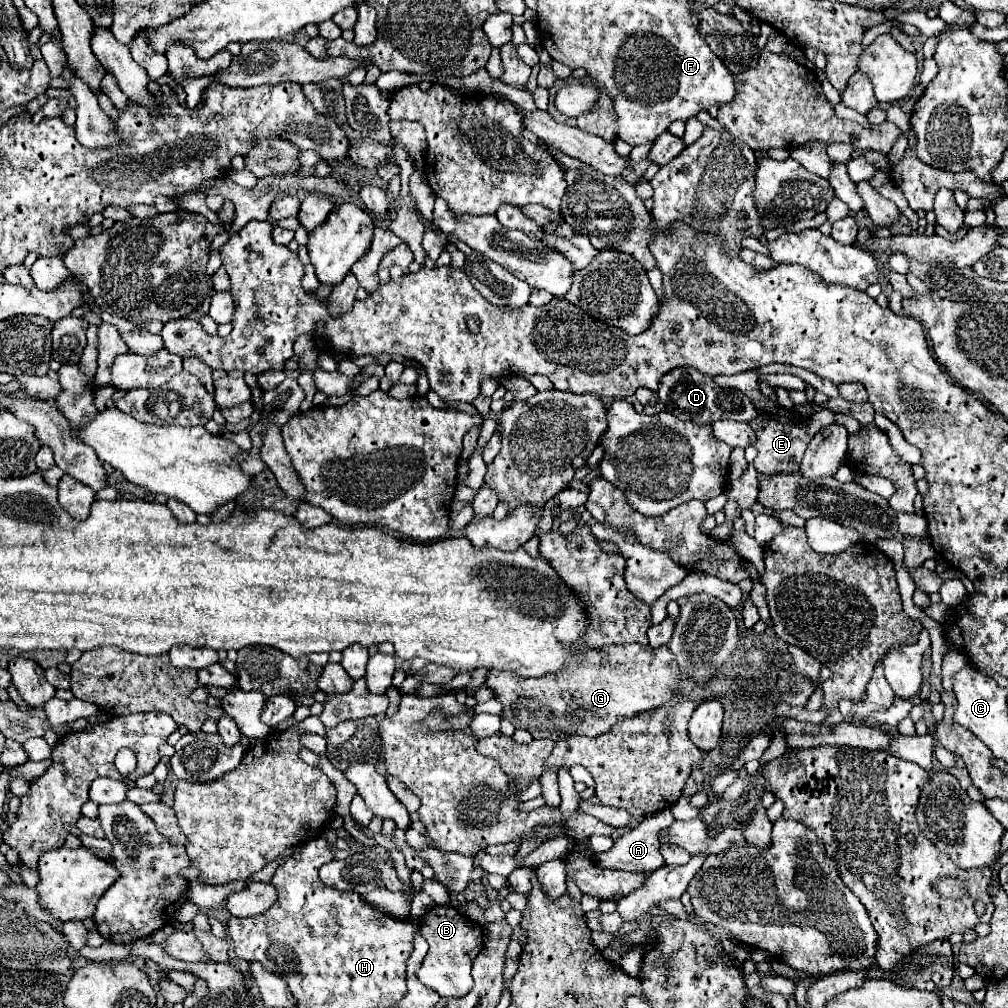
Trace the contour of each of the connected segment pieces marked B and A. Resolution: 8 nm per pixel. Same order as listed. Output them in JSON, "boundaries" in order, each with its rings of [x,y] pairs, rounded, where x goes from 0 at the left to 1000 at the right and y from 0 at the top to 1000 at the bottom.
{"boundaries":[[[[446,899],[427,901],[419,909],[417,919],[419,919],[419,923],[417,923],[419,929],[427,937],[427,942],[425,942],[417,962],[413,964],[415,972],[421,978],[435,984],[438,990],[454,990],[454,988],[460,988],[462,984],[466,984],[466,980],[470,976],[468,968],[466,968],[466,960],[468,960],[470,948],[478,940],[478,919],[470,917],[466,911],[462,911],[458,905],[454,905],[452,901],[446,901]]],[[[657,804],[649,810],[641,810],[631,821],[621,823],[603,845],[591,847],[591,855],[597,861],[607,861],[607,863],[623,863],[623,865],[649,865],[659,859],[659,851],[655,847],[655,833],[653,827],[665,819],[671,812],[667,810],[665,804]]]]}

